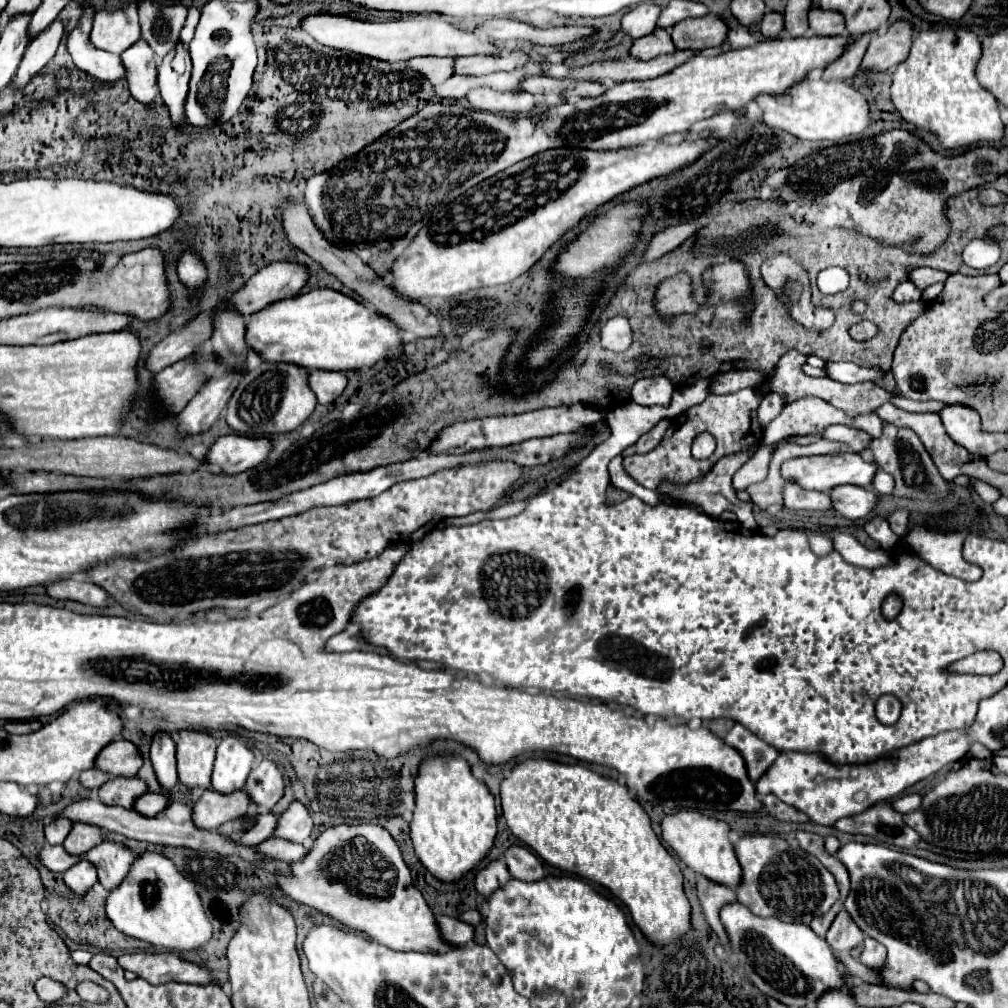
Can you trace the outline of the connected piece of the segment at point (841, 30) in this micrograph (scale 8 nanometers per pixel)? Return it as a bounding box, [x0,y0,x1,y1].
[810,6,846,36]

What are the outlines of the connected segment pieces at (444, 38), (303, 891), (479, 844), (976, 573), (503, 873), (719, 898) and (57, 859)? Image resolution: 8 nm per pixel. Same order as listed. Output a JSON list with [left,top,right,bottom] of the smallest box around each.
[[302,14,498,62],[276,824,456,954],[410,756,496,882],[906,524,982,582],[476,860,510,896],[696,876,736,942],[38,844,78,874]]

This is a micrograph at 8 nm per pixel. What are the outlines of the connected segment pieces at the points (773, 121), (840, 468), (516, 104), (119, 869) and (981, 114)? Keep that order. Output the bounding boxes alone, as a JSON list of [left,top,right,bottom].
[[756,76,868,144],[782,452,878,492],[468,88,534,114],[84,840,134,890],[892,26,1004,150]]

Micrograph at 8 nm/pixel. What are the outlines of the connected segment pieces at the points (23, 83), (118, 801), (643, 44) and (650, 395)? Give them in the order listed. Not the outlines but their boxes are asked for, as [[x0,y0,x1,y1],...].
[[12,20,64,90],[100,778,148,808],[630,28,674,60],[630,376,675,406]]

